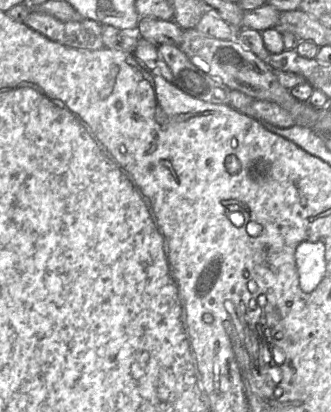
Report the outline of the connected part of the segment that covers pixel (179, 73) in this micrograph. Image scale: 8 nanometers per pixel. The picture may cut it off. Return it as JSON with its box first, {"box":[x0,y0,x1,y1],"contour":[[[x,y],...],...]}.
{"box":[157,44,231,104],"contour":[[[162,44],[157,48],[180,90],[208,103],[229,104],[231,89],[197,67],[179,47]]]}

